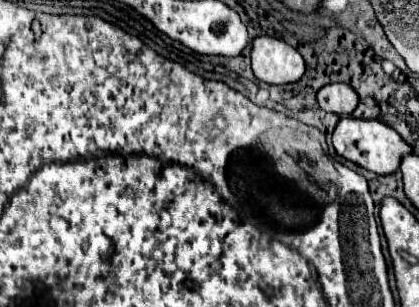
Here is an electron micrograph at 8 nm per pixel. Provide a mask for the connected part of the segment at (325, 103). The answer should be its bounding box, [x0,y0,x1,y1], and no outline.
[316,84,358,116]

